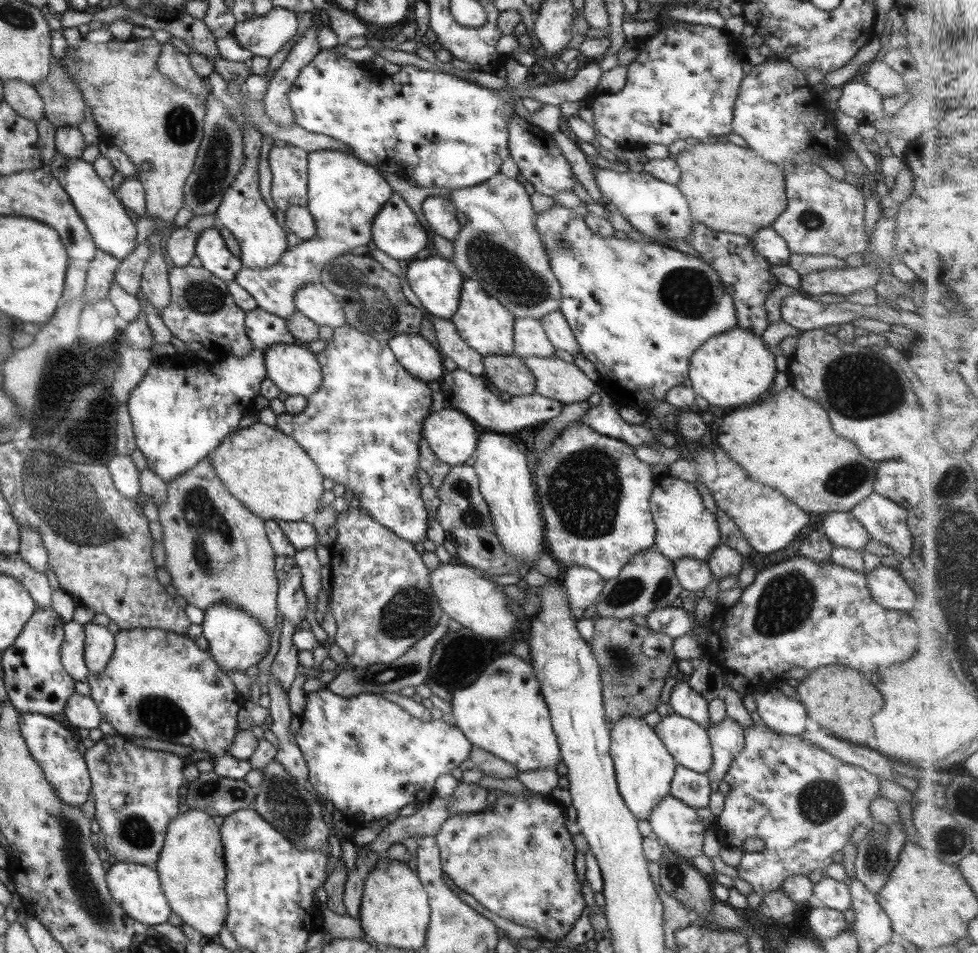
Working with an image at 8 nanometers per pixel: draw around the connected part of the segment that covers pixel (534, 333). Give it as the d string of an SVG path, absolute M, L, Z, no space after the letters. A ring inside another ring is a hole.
M534 318L516 319L513 335L513 354L520 358L526 355L536 355L537 357L554 355L555 346L547 337L539 320L534 320Z

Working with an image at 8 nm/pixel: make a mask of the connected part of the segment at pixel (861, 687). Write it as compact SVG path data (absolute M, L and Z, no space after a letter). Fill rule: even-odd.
M826 665L826 668L820 667L808 672L796 687L796 698L806 707L808 716L816 718L822 727L832 730L836 738L848 740L852 744L864 744L866 738L874 736L872 716L878 714L884 706L880 692L862 674L843 665Z

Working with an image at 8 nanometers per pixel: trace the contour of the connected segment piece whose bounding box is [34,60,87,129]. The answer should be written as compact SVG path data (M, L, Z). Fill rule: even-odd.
M54 60L50 75L34 87L44 102L45 118L56 129L66 126L78 127L84 122L87 105L82 93L58 61Z

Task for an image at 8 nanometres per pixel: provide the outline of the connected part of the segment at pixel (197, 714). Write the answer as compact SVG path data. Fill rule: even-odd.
M157 628L119 630L115 634L115 650L112 654L112 659L108 661L108 667L106 667L101 674L93 674L92 672L87 681L91 688L92 700L97 704L105 720L110 722L117 730L118 735L122 735L125 738L152 738L152 740L162 740L162 742L172 742L172 744L190 746L190 748L196 750L196 756L205 756L210 759L214 764L214 773L224 778L242 780L246 774L252 770L252 764L249 760L236 760L236 758L227 753L227 748L232 744L234 735L238 732L237 714L245 699L242 694L236 690L230 677L216 665L216 662L208 650L201 650L198 645L196 645L194 639L191 639L187 635L179 635Z

